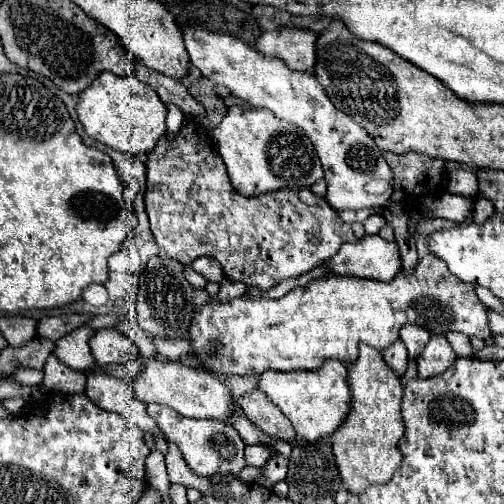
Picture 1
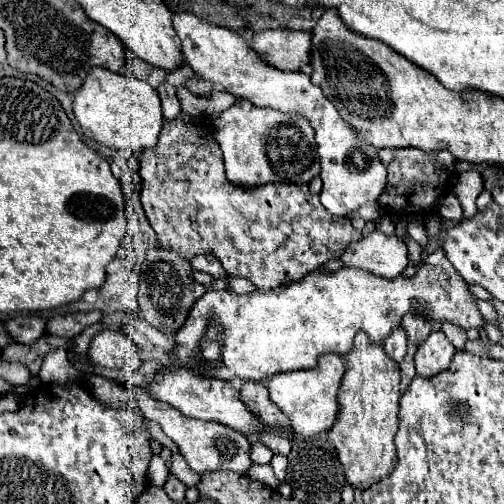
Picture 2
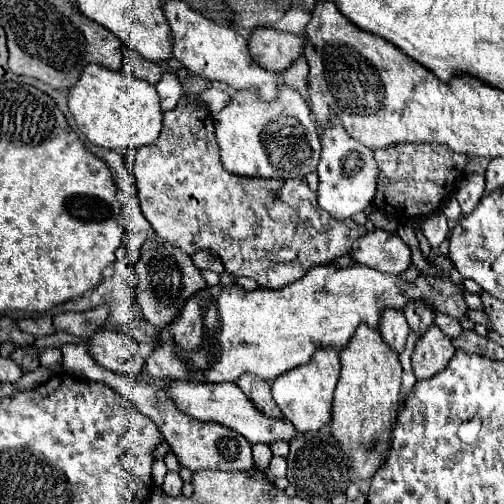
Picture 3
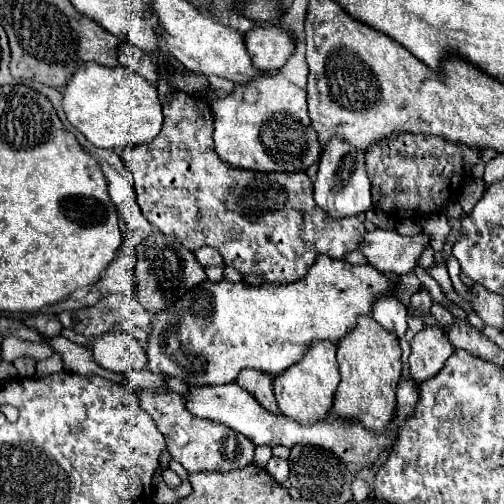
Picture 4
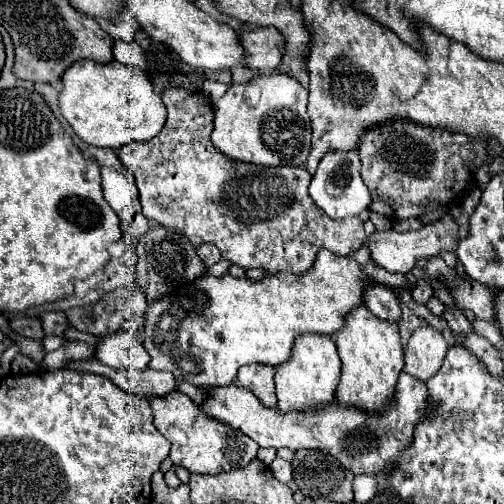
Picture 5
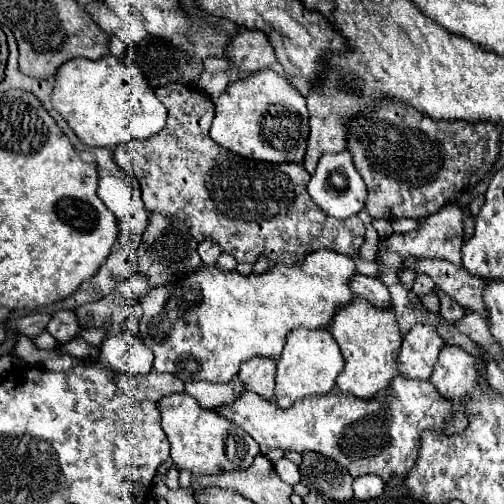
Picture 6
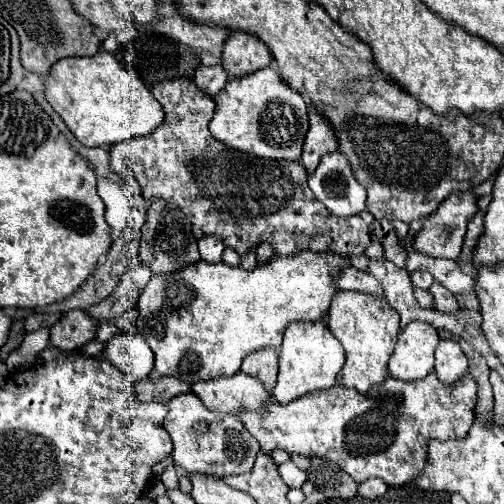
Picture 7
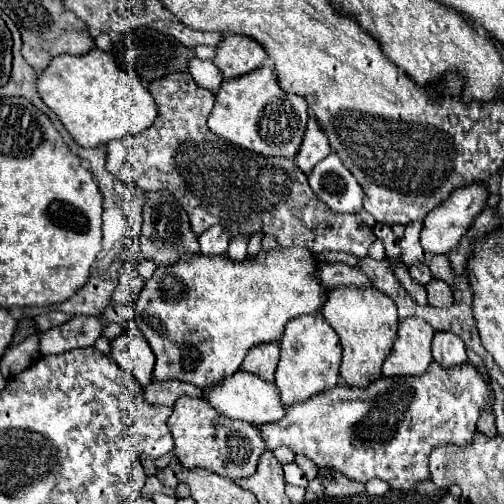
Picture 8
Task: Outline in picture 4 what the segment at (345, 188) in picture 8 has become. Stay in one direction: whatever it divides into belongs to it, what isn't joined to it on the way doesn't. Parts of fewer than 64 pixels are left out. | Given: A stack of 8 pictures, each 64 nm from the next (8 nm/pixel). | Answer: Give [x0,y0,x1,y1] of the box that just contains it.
[314,136,372,218]

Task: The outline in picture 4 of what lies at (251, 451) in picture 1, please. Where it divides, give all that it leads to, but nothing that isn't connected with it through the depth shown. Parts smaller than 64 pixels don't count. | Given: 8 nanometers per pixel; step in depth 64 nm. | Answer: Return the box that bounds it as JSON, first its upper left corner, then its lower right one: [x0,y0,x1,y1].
[254,446,272,468]

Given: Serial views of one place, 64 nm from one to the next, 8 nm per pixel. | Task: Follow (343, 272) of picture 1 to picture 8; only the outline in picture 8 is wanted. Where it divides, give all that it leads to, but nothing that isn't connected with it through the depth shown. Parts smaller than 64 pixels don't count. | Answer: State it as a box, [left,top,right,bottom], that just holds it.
[420,184,488,256]

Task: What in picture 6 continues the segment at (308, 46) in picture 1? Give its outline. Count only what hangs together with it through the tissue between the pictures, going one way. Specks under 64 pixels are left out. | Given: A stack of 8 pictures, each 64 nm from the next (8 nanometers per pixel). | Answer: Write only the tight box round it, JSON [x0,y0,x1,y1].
[228,30,276,72]

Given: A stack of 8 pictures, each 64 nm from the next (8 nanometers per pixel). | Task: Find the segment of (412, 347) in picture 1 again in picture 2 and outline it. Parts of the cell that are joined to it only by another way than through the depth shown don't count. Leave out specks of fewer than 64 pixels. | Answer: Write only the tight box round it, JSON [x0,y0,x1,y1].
[402,316,432,346]

